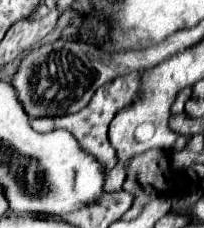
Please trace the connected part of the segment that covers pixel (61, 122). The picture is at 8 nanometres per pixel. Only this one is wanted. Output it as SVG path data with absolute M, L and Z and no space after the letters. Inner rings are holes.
M133 71L133 73L125 75L125 77L117 77L113 83L105 83L93 95L91 103L83 111L79 111L75 115L63 115L63 117L29 119L31 127L35 131L39 131L39 133L47 133L47 131L53 131L53 129L65 129L65 131L69 131L77 139L79 147L85 149L85 153L93 155L105 167L105 171L109 171L109 169L113 169L119 163L119 159L117 159L117 155L115 155L115 151L113 151L113 147L109 145L109 139L107 139L109 123L117 115L117 111L121 111L121 109L125 109L125 107L129 107L131 103L137 101L139 91L141 91L141 77L143 77L143 71Z

